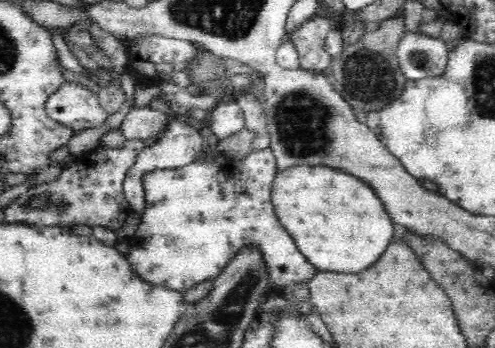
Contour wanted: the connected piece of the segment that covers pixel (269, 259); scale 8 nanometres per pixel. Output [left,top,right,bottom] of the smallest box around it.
[126,148,317,293]

